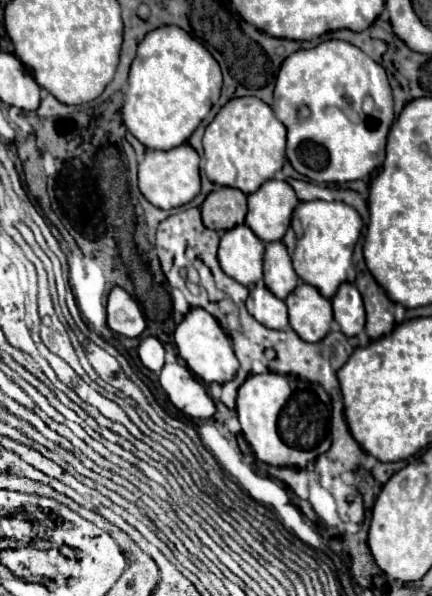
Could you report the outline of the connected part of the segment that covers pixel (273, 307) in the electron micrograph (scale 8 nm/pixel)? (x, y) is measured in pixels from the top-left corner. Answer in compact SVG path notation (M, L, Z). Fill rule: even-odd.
M258 283L248 299L246 299L248 313L262 325L270 329L284 329L288 325L288 309L282 299L278 299L264 283Z

